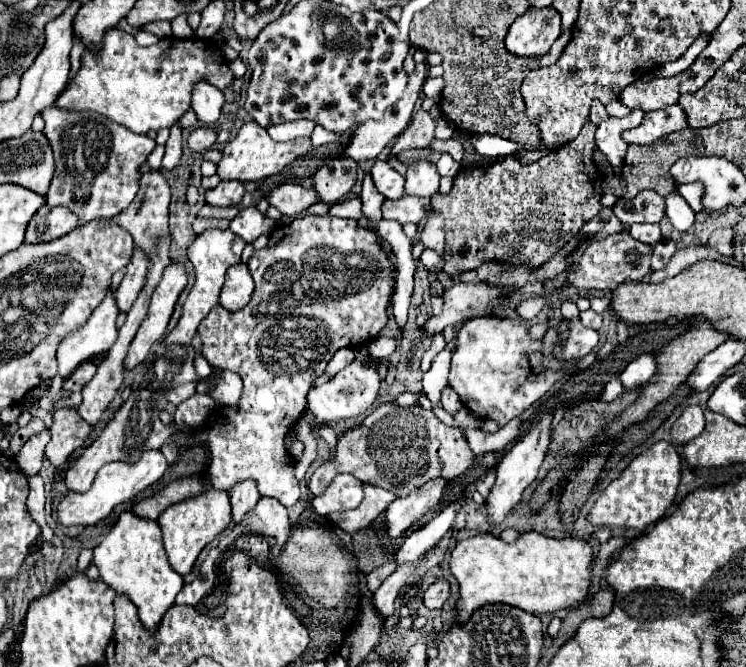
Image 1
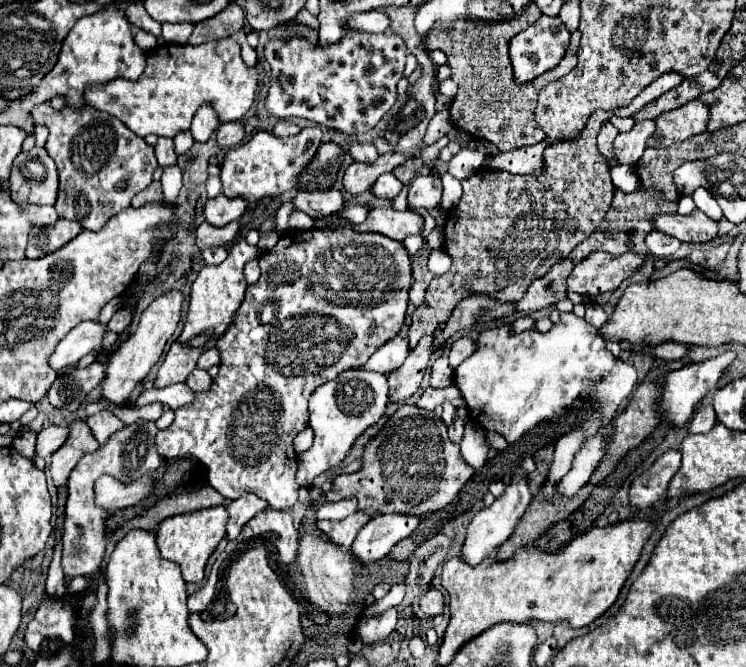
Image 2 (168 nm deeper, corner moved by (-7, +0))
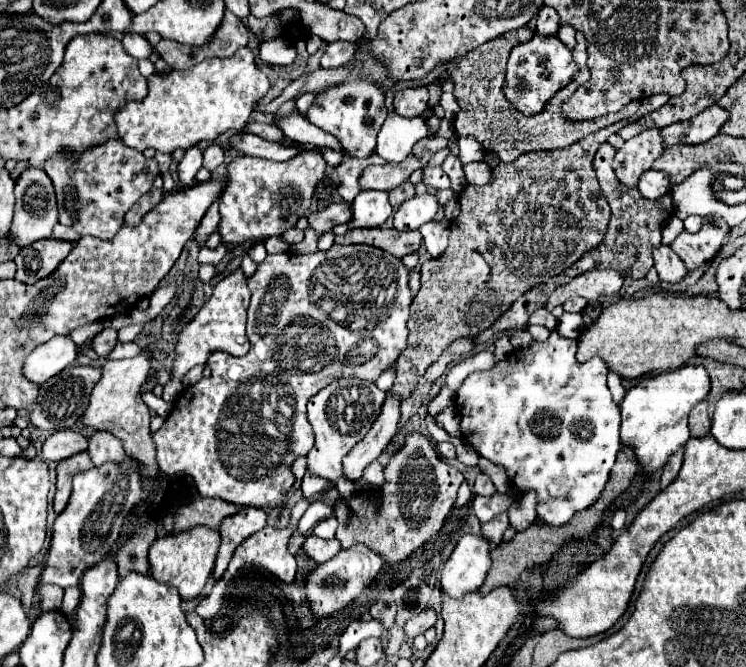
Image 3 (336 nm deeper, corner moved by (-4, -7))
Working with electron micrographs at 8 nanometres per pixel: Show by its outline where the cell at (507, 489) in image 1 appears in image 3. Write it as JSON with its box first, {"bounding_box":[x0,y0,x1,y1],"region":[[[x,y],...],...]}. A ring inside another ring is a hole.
{"bounding_box":[441,535,489,599],"region":[[[463,535],[441,573],[441,591],[453,599],[477,591],[489,571],[489,541],[481,535]]]}

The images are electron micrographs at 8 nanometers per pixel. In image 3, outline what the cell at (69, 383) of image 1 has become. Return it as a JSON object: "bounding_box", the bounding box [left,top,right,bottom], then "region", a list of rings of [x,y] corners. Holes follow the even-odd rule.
{"bounding_box":[31,365,101,431],"region":[[[69,365],[69,369],[63,369],[57,377],[51,377],[49,381],[45,381],[45,385],[41,385],[35,405],[31,409],[31,425],[37,429],[43,429],[43,431],[59,431],[59,429],[73,427],[85,413],[85,409],[89,405],[89,395],[99,379],[101,379],[99,367]]]}

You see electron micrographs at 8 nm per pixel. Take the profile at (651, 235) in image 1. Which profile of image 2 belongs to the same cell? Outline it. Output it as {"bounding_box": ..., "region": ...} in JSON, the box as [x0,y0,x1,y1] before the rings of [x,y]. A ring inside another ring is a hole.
{"bounding_box":[646,230,680,258],"region":[[[652,230],[646,234],[646,246],[650,254],[654,254],[656,258],[664,258],[664,256],[672,256],[680,248],[680,242],[668,234],[660,234]]]}

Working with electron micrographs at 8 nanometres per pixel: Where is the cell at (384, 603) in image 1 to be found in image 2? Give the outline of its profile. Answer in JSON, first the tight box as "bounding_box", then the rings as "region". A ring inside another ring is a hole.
{"bounding_box":[358,608,398,644],"region":[[[388,608],[384,614],[372,616],[368,618],[360,628],[358,628],[358,638],[364,644],[374,644],[380,642],[384,638],[388,638],[398,622],[398,610],[396,608]]]}

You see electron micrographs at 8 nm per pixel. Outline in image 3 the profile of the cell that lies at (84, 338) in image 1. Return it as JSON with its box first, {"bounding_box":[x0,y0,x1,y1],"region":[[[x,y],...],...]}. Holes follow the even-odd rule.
{"bounding_box":[23,337,77,385],"region":[[[53,337],[33,349],[23,363],[23,377],[35,385],[61,373],[77,357],[77,345],[69,337]]]}

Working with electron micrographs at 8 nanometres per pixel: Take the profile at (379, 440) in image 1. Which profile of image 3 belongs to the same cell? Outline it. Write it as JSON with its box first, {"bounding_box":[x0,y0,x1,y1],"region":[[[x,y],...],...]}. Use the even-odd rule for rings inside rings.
{"bounding_box":[335,433,463,567],"region":[[[411,433],[407,435],[405,447],[399,449],[385,467],[385,485],[379,491],[359,491],[359,495],[337,503],[335,517],[339,521],[339,529],[335,539],[341,543],[341,549],[351,549],[357,543],[367,545],[383,557],[387,567],[393,567],[435,537],[435,533],[443,527],[463,481],[463,473],[447,465],[435,453],[427,437]],[[377,499],[381,503],[381,513],[375,509]]]}

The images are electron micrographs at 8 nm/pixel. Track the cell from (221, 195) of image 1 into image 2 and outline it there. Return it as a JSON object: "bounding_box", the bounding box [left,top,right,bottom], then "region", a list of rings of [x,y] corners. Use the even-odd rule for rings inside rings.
{"bounding_box":[204,194,248,226],"region":[[[220,194],[218,198],[210,198],[204,208],[204,216],[212,226],[226,226],[232,220],[238,220],[248,208],[244,198],[226,198]]]}

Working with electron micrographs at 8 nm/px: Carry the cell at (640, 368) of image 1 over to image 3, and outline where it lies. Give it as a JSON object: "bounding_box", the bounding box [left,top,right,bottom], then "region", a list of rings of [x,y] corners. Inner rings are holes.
{"bounding_box":[455,331,621,527],"region":[[[551,331],[547,341],[535,341],[531,347],[515,349],[507,359],[499,361],[489,371],[471,373],[463,381],[455,399],[455,409],[461,417],[461,437],[477,455],[501,465],[519,495],[535,491],[537,517],[549,527],[567,525],[579,511],[591,507],[599,499],[617,451],[621,449],[621,417],[607,387],[609,369],[605,361],[599,361],[599,357],[579,365],[575,351],[577,341],[565,339],[557,331]]]}

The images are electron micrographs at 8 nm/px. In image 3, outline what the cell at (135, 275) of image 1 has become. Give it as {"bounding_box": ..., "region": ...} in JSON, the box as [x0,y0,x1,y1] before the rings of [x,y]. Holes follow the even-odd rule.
{"bounding_box":[91,329,117,357],"region":[[[103,329],[99,335],[93,337],[91,341],[91,349],[99,355],[99,357],[107,357],[113,347],[117,345],[117,331],[115,329]]]}

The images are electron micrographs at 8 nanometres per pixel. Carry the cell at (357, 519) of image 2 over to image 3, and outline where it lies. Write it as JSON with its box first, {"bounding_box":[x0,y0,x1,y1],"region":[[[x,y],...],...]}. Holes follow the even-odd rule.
{"bounding_box":[301,535,341,563],"region":[[[307,535],[305,541],[303,541],[303,545],[301,545],[301,549],[315,563],[325,563],[325,561],[329,561],[331,557],[335,557],[341,551],[341,545],[339,545],[337,539],[325,541],[325,539],[319,539],[315,535]]]}

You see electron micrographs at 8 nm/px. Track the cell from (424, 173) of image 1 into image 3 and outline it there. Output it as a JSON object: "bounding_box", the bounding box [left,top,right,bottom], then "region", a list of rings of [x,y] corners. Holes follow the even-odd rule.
{"bounding_box":[393,193,439,231],"region":[[[425,193],[425,195],[415,195],[413,199],[405,201],[405,203],[397,209],[393,225],[395,225],[395,229],[399,229],[399,231],[415,231],[415,229],[419,229],[423,223],[433,221],[433,217],[435,217],[435,213],[437,213],[437,207],[439,207],[439,203],[437,203],[437,199],[435,199],[433,195],[429,195],[429,193]]]}

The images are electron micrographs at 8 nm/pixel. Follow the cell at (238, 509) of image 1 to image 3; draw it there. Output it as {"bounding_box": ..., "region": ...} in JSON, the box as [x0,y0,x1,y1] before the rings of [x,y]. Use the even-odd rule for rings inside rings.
{"bounding_box":[213,507,267,579],"region":[[[245,507],[239,513],[235,513],[233,517],[227,517],[221,527],[221,547],[219,547],[219,555],[215,561],[215,569],[213,569],[213,577],[221,579],[221,575],[225,573],[233,551],[253,533],[257,533],[259,529],[263,529],[267,525],[267,515],[263,509],[257,507]]]}

